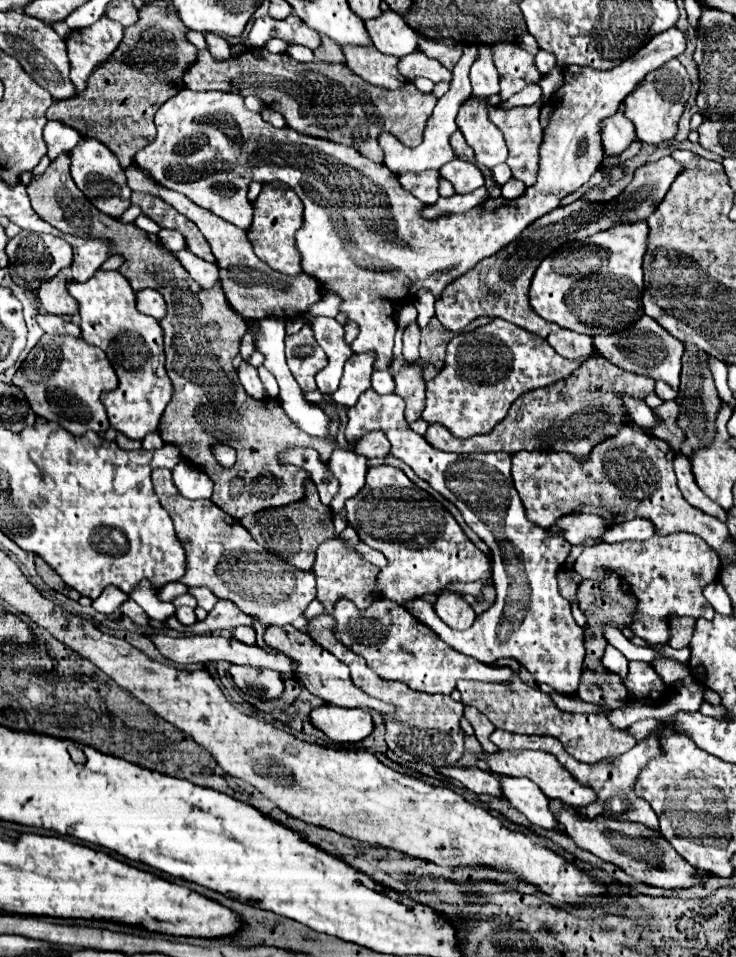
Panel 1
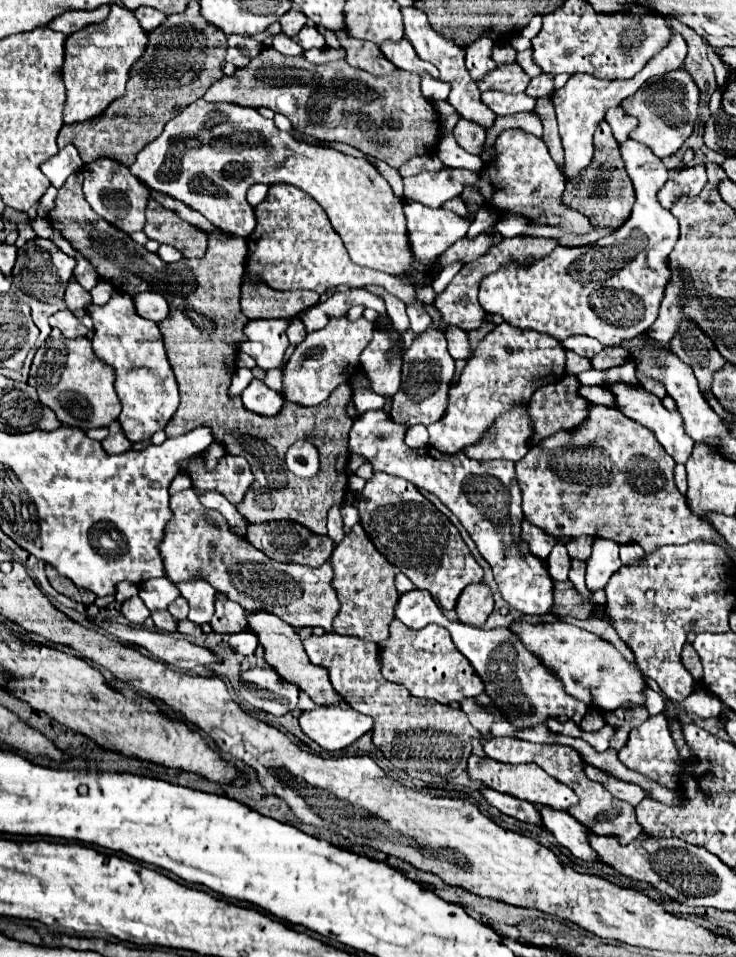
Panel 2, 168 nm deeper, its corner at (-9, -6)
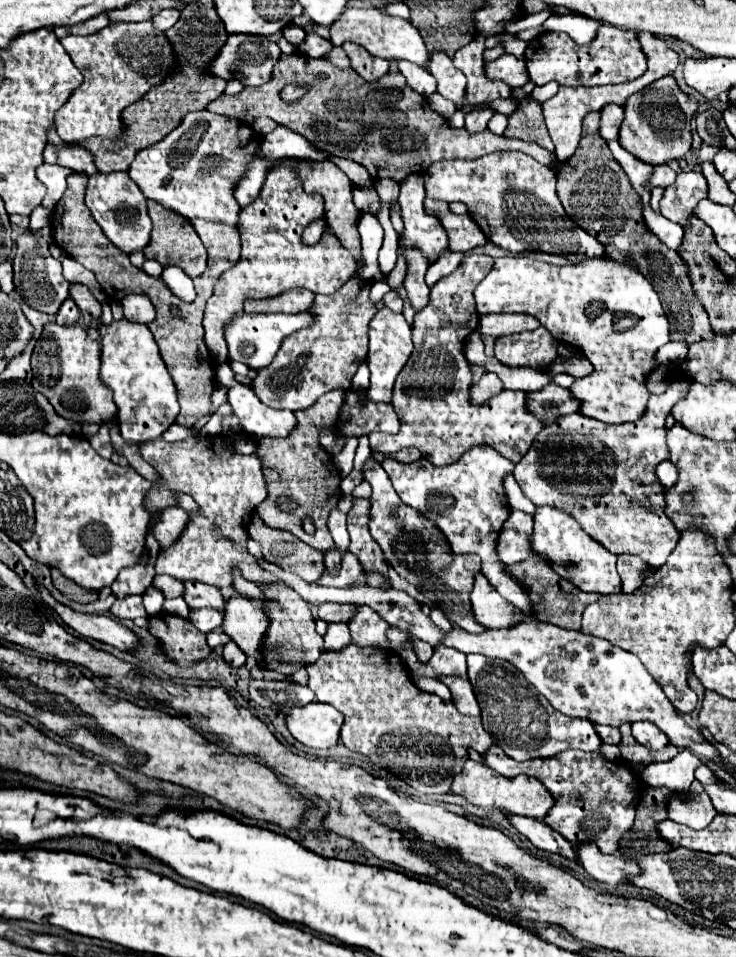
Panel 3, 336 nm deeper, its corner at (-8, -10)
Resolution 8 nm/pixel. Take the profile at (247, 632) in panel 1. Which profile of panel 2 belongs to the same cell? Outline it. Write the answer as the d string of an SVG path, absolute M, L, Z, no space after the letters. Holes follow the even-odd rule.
M243 630L243 632L237 632L237 634L233 634L233 636L229 638L229 646L231 646L235 652L239 652L239 654L249 656L249 654L255 654L259 642L257 642L255 632Z

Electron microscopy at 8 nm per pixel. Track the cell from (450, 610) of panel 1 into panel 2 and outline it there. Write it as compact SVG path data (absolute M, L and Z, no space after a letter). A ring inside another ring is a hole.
M487 584L467 586L455 604L459 622L467 626L477 626L477 628L485 624L491 610L493 610L493 594Z

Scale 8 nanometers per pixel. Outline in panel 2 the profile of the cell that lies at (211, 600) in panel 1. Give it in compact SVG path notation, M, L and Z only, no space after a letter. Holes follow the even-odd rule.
M183 582L181 586L177 586L181 596L189 602L191 610L189 610L189 620L203 624L209 622L213 618L213 610L215 610L215 590L213 586L209 586L207 582Z

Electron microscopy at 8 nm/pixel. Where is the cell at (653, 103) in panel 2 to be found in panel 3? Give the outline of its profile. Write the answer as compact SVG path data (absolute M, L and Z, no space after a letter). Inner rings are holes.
M664 76L628 98L628 102L624 106L626 118L620 126L618 142L630 154L634 154L636 158L640 158L642 162L648 162L652 166L682 158L692 146L690 120L692 120L696 108L698 108L696 98L686 96L678 88L678 84L672 76Z

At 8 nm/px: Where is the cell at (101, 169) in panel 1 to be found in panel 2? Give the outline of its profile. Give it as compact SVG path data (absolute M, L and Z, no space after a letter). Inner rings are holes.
M97 158L91 164L83 166L83 194L85 200L89 202L89 206L101 216L105 218L109 224L117 226L119 230L131 234L137 230L143 230L145 226L145 206L149 200L149 190L147 186L135 178L127 166L121 166L121 162L113 162L109 158Z

